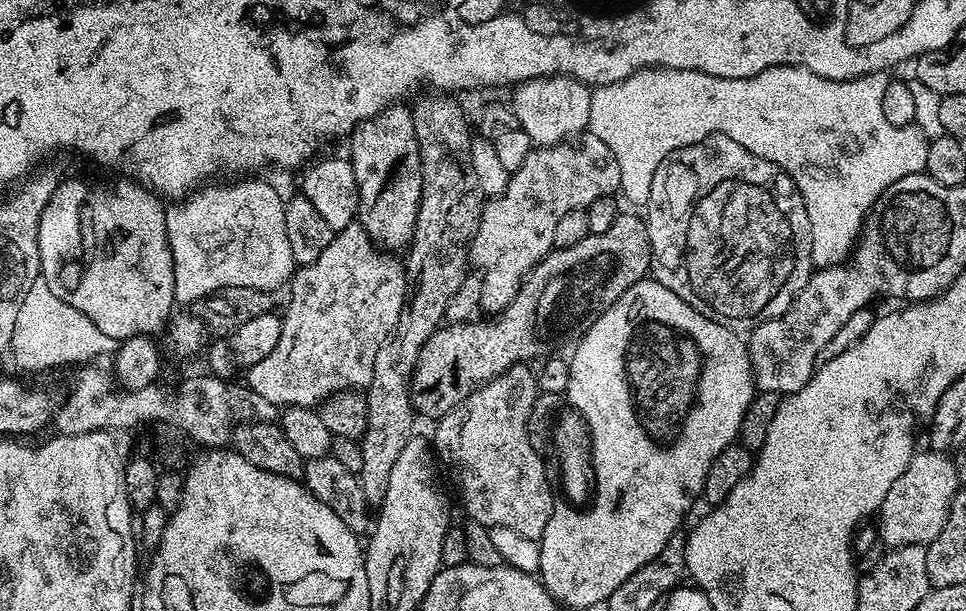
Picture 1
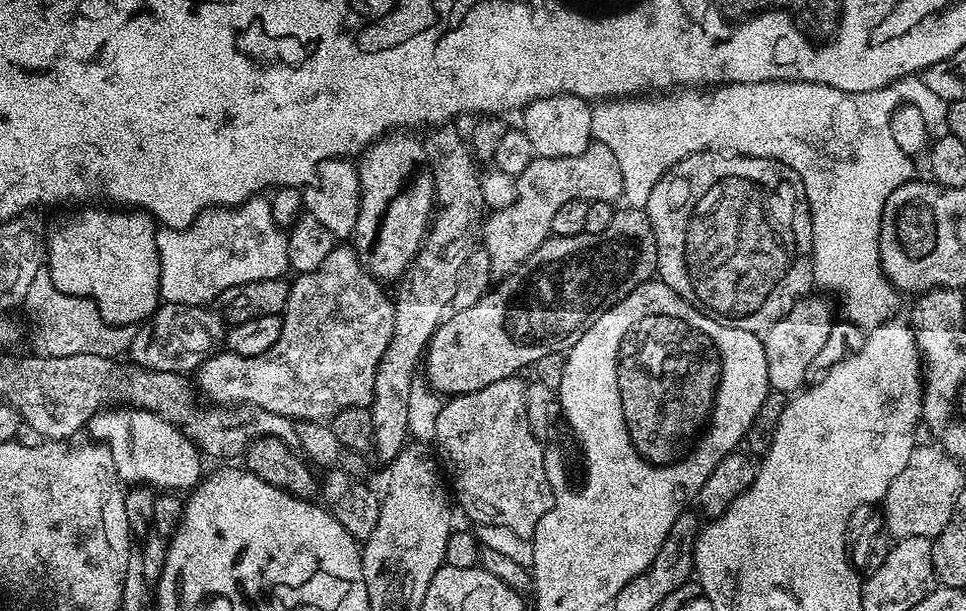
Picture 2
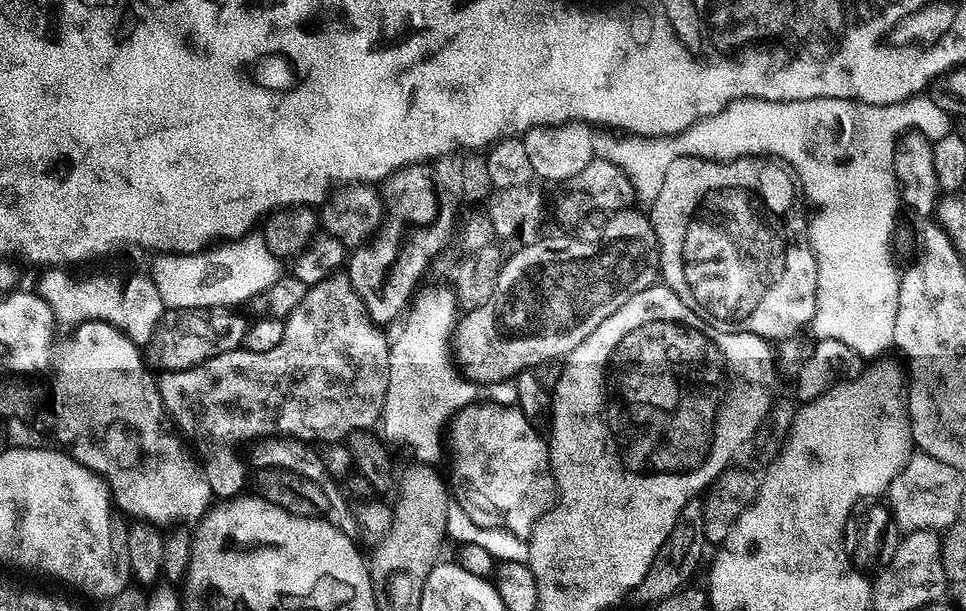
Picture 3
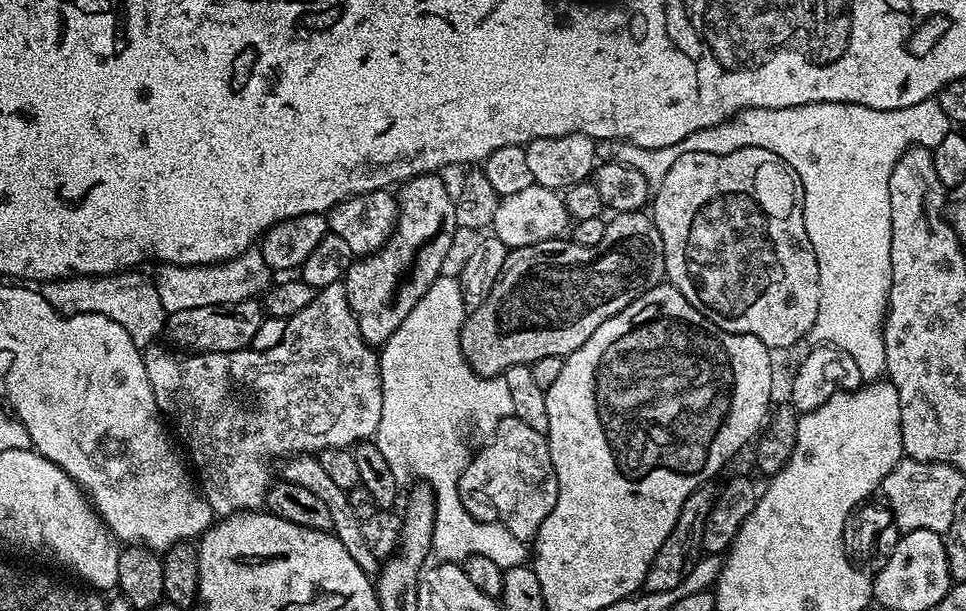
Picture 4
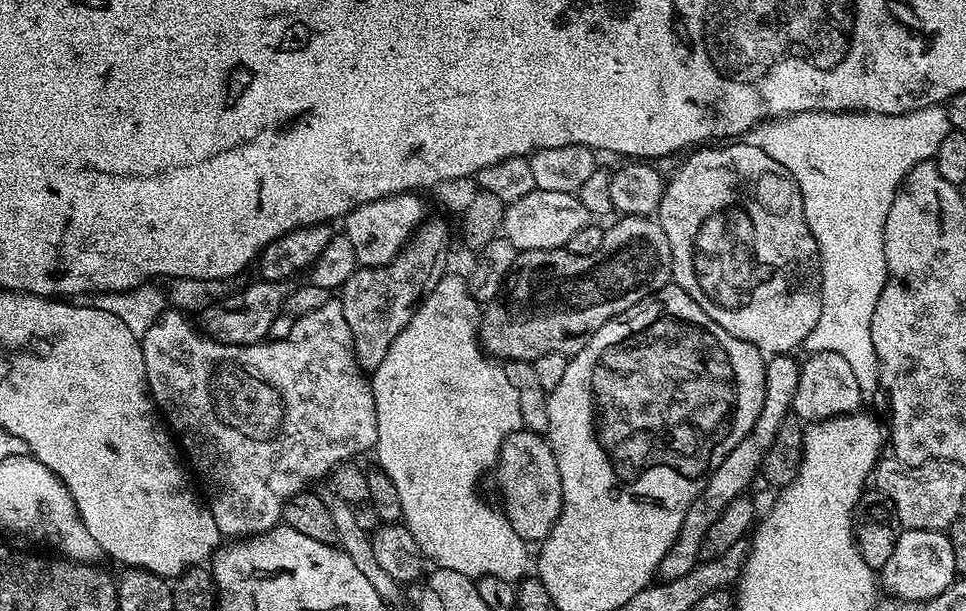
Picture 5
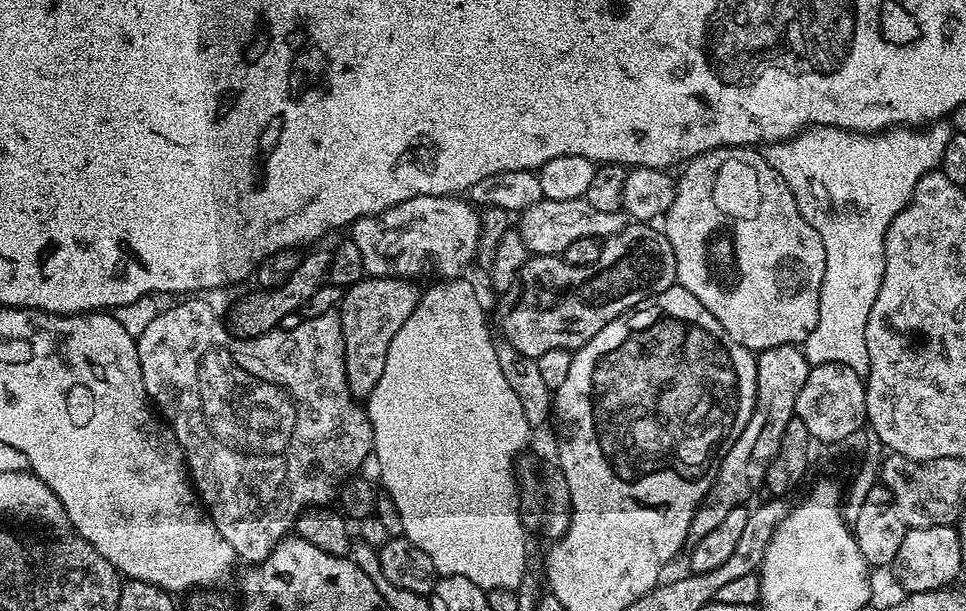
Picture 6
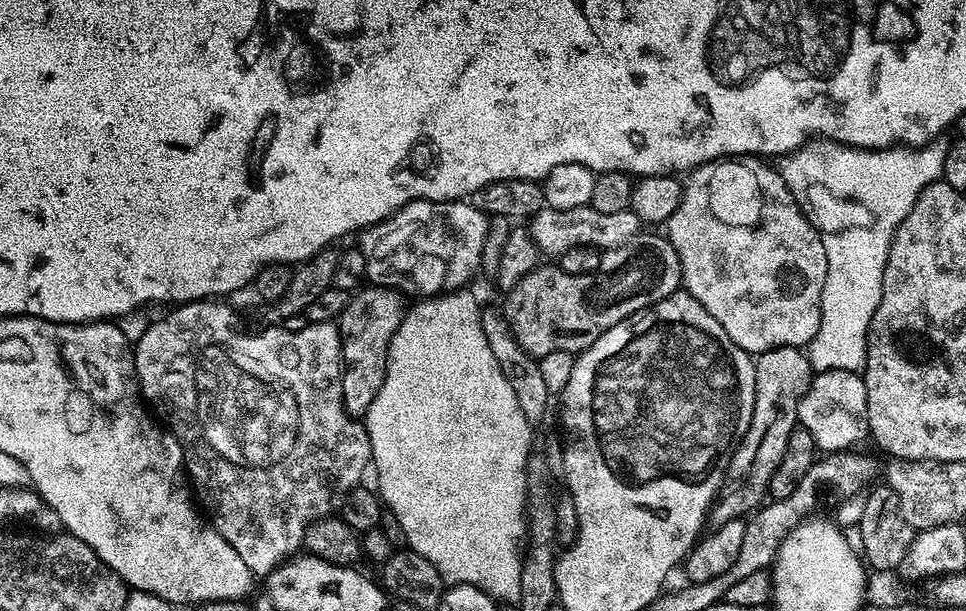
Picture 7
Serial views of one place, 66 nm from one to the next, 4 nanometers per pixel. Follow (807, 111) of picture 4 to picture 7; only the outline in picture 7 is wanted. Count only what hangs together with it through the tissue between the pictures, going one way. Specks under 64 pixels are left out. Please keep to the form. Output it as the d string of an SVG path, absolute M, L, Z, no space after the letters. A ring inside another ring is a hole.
M813 138L804 144L803 147L789 155L779 157L778 171L780 177L786 182L786 186L794 194L796 201L800 203L800 209L804 211L804 217L810 221L822 238L822 246L826 246L826 282L822 290L822 318L818 326L818 334L814 334L811 344L807 345L806 355L812 366L813 373L825 372L826 370L850 370L851 372L860 372L866 362L868 353L868 331L870 322L874 318L874 310L878 310L878 302L882 302L882 278L886 270L886 258L890 254L892 239L896 233L896 228L910 214L914 202L936 180L941 179L946 166L946 150L948 149L948 140L941 138L933 140L931 144L923 144L921 148L910 148L907 146L893 146L891 148L849 148L846 144L839 144L836 140L825 140L823 138Z

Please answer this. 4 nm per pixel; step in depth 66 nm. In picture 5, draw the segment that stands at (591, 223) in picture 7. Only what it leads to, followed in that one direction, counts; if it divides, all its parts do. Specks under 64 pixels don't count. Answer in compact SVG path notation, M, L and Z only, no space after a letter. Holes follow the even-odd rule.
M537 188L535 192L526 194L526 198L518 198L514 203L507 205L502 235L520 252L550 250L567 246L571 236L589 222L588 211L586 206L582 206L579 195Z

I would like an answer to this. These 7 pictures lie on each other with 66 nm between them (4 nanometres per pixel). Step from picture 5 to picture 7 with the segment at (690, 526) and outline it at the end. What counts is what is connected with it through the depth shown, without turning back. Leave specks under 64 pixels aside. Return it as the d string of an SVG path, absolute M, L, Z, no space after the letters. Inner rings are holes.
M772 348L759 353L754 363L754 414L746 434L732 449L728 469L724 471L726 487L710 509L711 519L716 524L747 517L765 503L770 478L774 478L774 470L782 462L790 434L798 426L798 406L814 375L807 355L799 348Z

